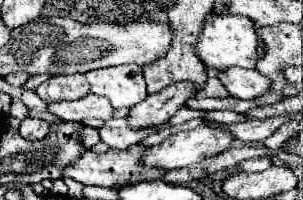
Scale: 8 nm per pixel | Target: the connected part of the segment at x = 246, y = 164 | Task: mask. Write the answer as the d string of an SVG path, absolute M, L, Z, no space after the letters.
M247 159L247 161L241 161L237 167L241 171L251 173L251 171L263 171L263 169L271 167L271 163L267 163L267 159Z

